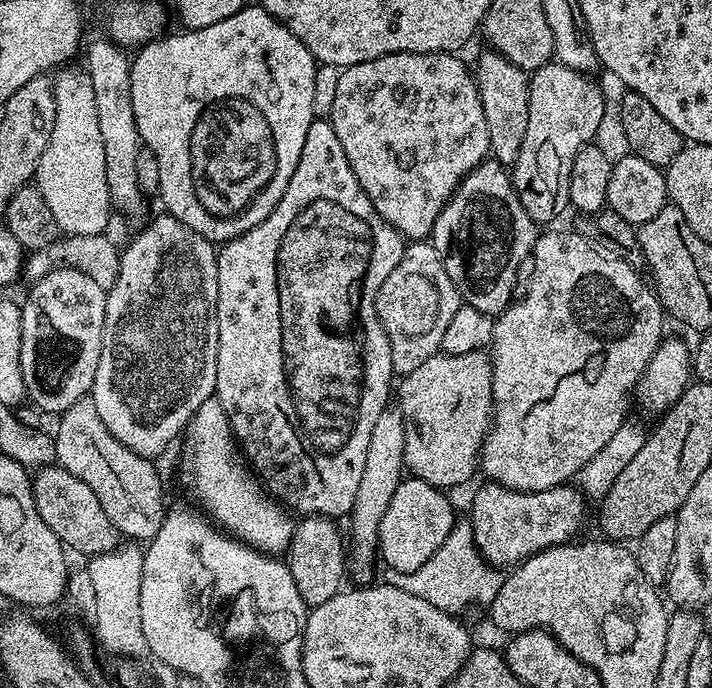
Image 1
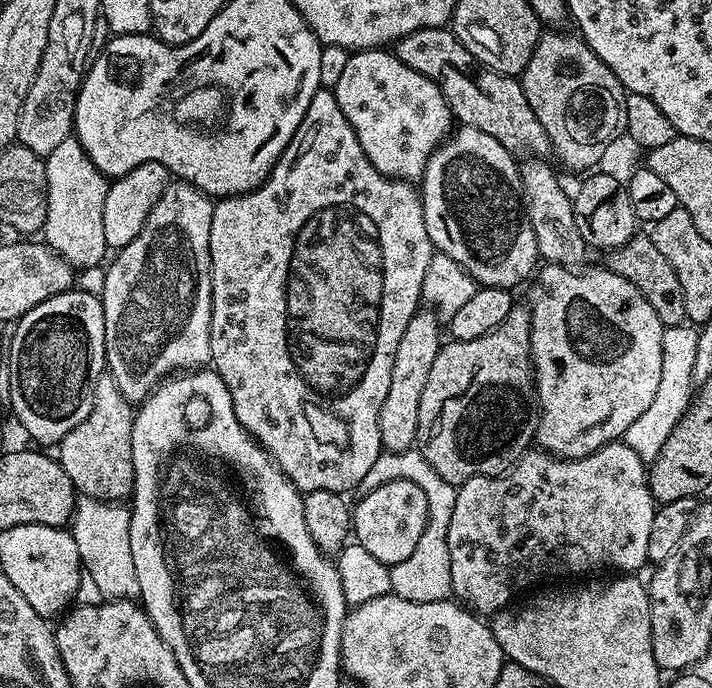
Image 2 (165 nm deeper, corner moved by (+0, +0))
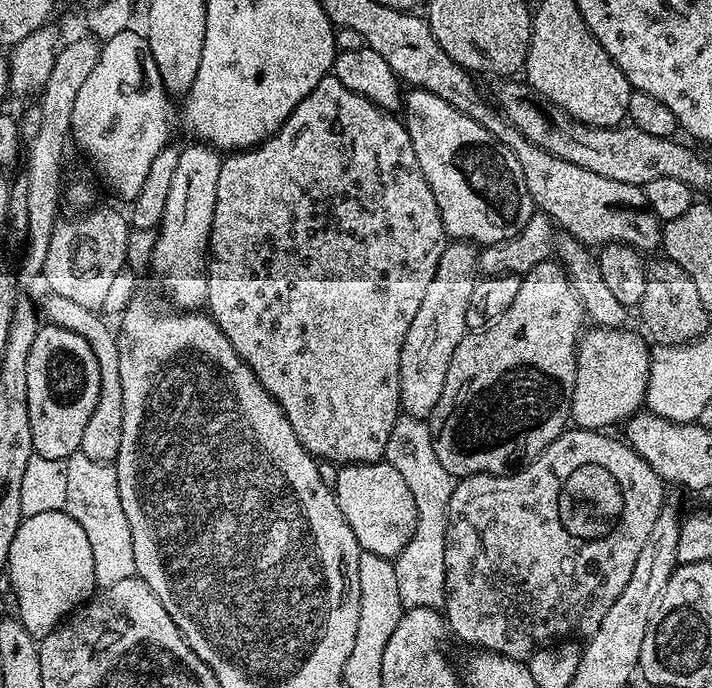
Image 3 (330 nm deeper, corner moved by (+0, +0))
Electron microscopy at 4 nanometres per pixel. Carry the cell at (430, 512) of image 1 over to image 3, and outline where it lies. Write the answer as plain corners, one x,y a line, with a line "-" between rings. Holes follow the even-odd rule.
387,462
343,465
337,474
334,499
338,502
340,514
346,518
349,532
354,534
357,545
365,552
395,558
406,542
414,538
414,530
418,526
418,506
414,506
414,494
410,494
410,486
406,486
402,474
398,474
398,470

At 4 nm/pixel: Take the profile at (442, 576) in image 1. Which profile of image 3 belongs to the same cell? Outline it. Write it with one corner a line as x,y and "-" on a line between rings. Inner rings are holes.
401,415
394,430
390,430
390,442
386,442
384,460
402,474
410,494
414,494
414,506
418,506
418,526
414,538
395,557
398,591
405,611
410,609
434,609
444,607
446,590
446,522
450,494
454,494
456,480
448,473
446,466
438,462
434,454
432,429
427,423
413,416

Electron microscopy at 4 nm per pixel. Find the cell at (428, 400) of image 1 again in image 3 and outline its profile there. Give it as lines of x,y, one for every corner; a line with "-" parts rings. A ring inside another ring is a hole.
549,258
524,273
514,303
498,322
486,326
486,330
465,332
454,349
454,358
450,358
442,398
438,398
438,406
434,406
430,417
434,454
438,454
438,462
446,466
449,474
454,478
478,474
506,476
529,464
565,432
572,414
576,345
585,324
584,307
570,286
564,265

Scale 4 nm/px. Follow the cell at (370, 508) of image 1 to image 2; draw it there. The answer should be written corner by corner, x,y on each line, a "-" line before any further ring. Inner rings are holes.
418,310
406,326
402,342
398,342
398,354
394,354
394,370
390,370
390,390
386,390
386,402
382,402
382,410
378,414
380,443
389,452
401,452
416,444
418,405
422,402
422,389
426,387
430,366
434,366
434,358
438,358
442,343
440,328
442,332
441,321
434,312

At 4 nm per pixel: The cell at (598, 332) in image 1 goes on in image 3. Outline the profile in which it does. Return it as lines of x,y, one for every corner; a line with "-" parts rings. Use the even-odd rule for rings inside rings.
592,326
581,335
576,345
576,381
572,395
571,419
575,427
608,430
611,424
623,425
641,411
644,395
648,393
650,348
639,331
628,331
627,327

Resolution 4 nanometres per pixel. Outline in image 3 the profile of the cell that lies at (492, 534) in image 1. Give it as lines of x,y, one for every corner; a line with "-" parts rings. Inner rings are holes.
575,426
569,427
558,438
554,438
554,442
550,442
550,446
546,446
546,450
542,450
542,454
538,454
529,464
523,465
516,469
515,472
509,472
506,476
491,476
490,474
478,474
477,476
466,476
456,480
456,489
454,494
450,494
450,506
448,507
448,521
446,522
446,590
444,591
444,617
445,623
452,631
464,642
474,645
474,648
494,652
504,657
518,661
525,661
534,652
542,647
551,645
559,640
570,638
572,634
576,633
581,638
587,638
596,632
602,620
606,618
607,611
611,606
614,606
615,600
618,599
618,594
622,594
622,589
625,588
626,582
630,582
630,573
634,570
634,561
638,559
638,554
642,550
642,545
646,542
646,538
650,535
650,530
654,527
654,522
658,519
658,514
662,510
664,501
666,499
666,485
661,480
658,474
654,474
654,470
650,470
650,466
633,448
620,438
615,440
614,437
608,436
612,434
605,434
600,430
593,430
590,428
577,428

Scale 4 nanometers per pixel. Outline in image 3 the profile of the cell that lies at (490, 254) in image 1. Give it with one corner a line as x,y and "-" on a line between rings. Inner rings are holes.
412,88
409,93
409,96
407,93
402,100
404,128
410,134
410,142
414,146
414,154
418,154
418,166
422,166
422,174
434,194
434,202
438,202
438,214
442,214
442,226
445,232
448,233
453,241
467,240
473,246
487,246
498,242
506,242
510,238
520,235
520,231
524,229
526,222
530,222
534,205
530,198
530,190
526,190
526,178
522,178
522,166
518,162
518,158
500,139
494,134
490,134
490,130
486,130
481,124
474,122
474,118
462,114
462,110
450,106
450,102
446,102
446,98
438,98
438,94
430,94
421,88

